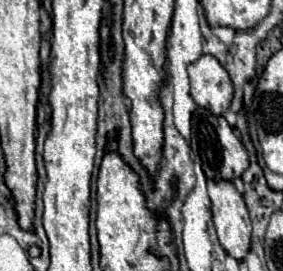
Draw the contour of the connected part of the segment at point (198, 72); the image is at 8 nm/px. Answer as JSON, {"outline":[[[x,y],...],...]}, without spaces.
{"outline":[[[202,54],[194,64],[190,64],[188,76],[192,84],[190,94],[198,106],[216,114],[224,114],[228,110],[234,86],[226,68],[212,54]]]}

